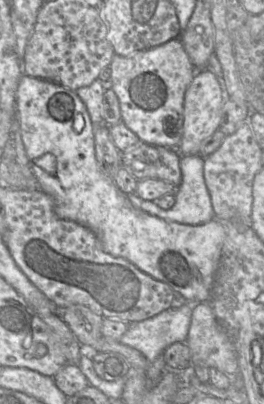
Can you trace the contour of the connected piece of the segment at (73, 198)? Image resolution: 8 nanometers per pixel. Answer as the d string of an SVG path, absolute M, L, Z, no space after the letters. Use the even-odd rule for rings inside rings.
M22 74L16 91L16 115L38 188L52 197L54 211L59 218L89 228L99 238L106 253L128 260L142 272L168 284L187 301L209 300L225 240L225 229L219 220L214 218L201 225L185 225L166 221L135 208L115 181L101 170L95 154L94 125L86 105L75 91L49 80ZM46 153L51 153L56 159L55 172L46 172L39 166L39 160Z

